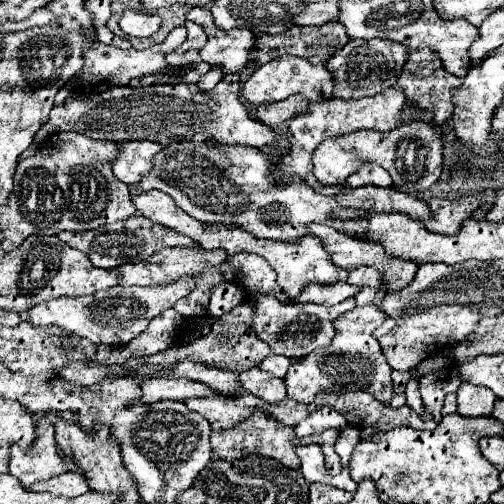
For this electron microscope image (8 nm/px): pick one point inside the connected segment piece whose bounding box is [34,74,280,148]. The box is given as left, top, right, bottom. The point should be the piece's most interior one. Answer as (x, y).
(163, 112)

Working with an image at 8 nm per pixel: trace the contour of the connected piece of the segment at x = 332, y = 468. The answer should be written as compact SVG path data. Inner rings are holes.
M254 410L250 418L242 420L242 424L236 424L236 426L230 428L230 430L214 430L214 432L210 434L210 444L212 444L212 454L214 454L216 458L220 458L220 460L226 460L226 462L240 460L240 458L250 456L250 454L258 454L258 456L264 456L264 458L272 458L272 460L284 464L286 468L299 470L301 463L296 455L296 447L316 443L324 448L328 472L336 474L336 452L334 452L334 444L336 444L338 434L340 434L340 430L330 428L330 430L324 430L324 432L320 432L320 434L316 434L316 436L300 439L294 434L292 427L278 422L274 416L268 416L264 410Z

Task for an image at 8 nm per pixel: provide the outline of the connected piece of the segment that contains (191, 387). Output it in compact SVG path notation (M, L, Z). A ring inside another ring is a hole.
M148 378L148 380L144 380L142 400L146 404L152 404L158 400L186 400L192 396L212 396L212 394L216 394L216 392L212 392L212 388L208 388L206 384L200 384L200 382L194 382L194 380Z

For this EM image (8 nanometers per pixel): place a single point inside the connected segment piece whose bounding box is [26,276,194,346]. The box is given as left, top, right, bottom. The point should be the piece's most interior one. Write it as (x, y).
(114, 317)

